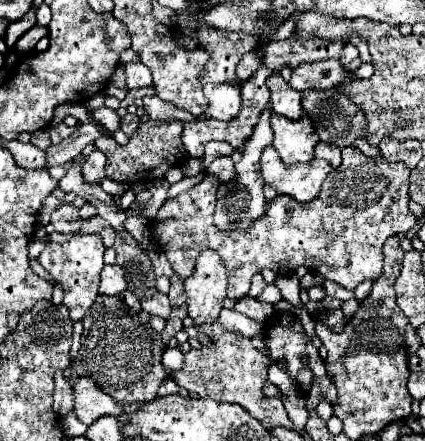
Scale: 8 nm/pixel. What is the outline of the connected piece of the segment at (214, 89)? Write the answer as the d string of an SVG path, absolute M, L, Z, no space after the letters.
M206 83L204 95L208 99L208 109L204 111L204 117L228 121L228 119L234 119L240 113L240 107L242 107L240 85Z

